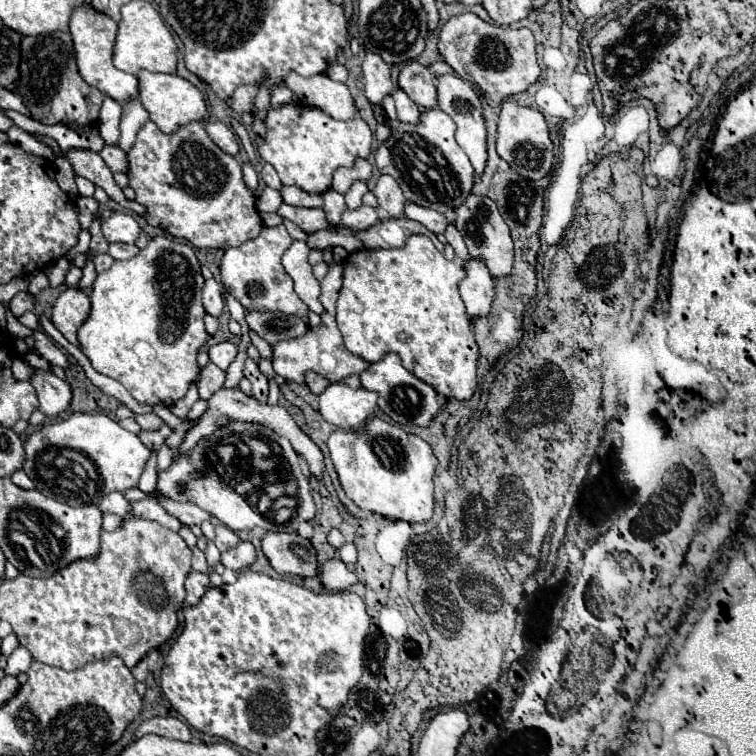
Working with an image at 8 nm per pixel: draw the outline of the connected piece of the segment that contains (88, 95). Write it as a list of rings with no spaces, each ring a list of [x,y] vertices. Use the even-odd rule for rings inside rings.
[[[56,31],[38,37],[22,37],[20,43],[20,79],[16,83],[16,95],[24,101],[30,111],[30,117],[42,125],[88,125],[98,121],[102,107],[102,93],[96,87],[90,87],[76,69],[74,47],[68,31]]]

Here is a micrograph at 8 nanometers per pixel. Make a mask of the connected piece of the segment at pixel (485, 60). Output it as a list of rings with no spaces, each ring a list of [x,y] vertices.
[[[462,13],[448,19],[440,27],[438,53],[442,59],[468,83],[474,83],[486,103],[496,107],[508,95],[526,91],[540,75],[534,51],[534,35],[530,29],[508,29],[490,25],[472,13]]]

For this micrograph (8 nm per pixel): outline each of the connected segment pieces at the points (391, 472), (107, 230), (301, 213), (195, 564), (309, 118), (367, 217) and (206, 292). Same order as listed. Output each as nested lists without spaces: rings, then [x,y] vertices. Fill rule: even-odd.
[[[374,417],[360,429],[334,431],[328,437],[328,451],[346,497],[360,509],[408,523],[426,523],[432,517],[432,477],[438,461],[430,445],[418,435]]]
[[[112,213],[108,219],[102,219],[102,233],[108,243],[136,243],[140,231],[142,229],[138,227],[138,223],[126,213]]]
[[[280,205],[278,215],[282,219],[290,219],[296,223],[304,233],[314,233],[320,229],[328,229],[328,223],[324,219],[322,209],[304,209],[304,207],[290,207],[290,205]]]
[[[192,547],[192,569],[194,571],[200,571],[200,573],[208,573],[210,567],[204,559],[204,553],[198,549],[198,547]]]
[[[290,103],[290,107],[270,107],[264,125],[266,135],[256,137],[260,159],[276,169],[282,185],[302,187],[302,191],[310,191],[310,195],[328,191],[332,173],[338,167],[352,167],[358,157],[368,159],[372,153],[372,131],[362,117],[336,121],[316,107]]]
[[[362,205],[360,209],[354,209],[354,211],[346,209],[346,211],[342,213],[342,227],[350,229],[350,231],[368,229],[368,227],[372,227],[376,221],[378,221],[376,211],[374,211],[372,207],[366,207],[366,205]]]
[[[208,279],[202,287],[202,303],[204,303],[204,309],[206,313],[218,317],[224,309],[224,301],[222,301],[222,295],[220,295],[220,287],[214,279]]]

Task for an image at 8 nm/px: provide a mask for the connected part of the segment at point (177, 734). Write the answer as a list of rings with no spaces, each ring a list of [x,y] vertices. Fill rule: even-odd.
[[[152,717],[152,719],[142,721],[134,731],[136,737],[144,737],[148,733],[156,733],[156,735],[178,739],[178,741],[192,741],[188,725],[176,717]]]

